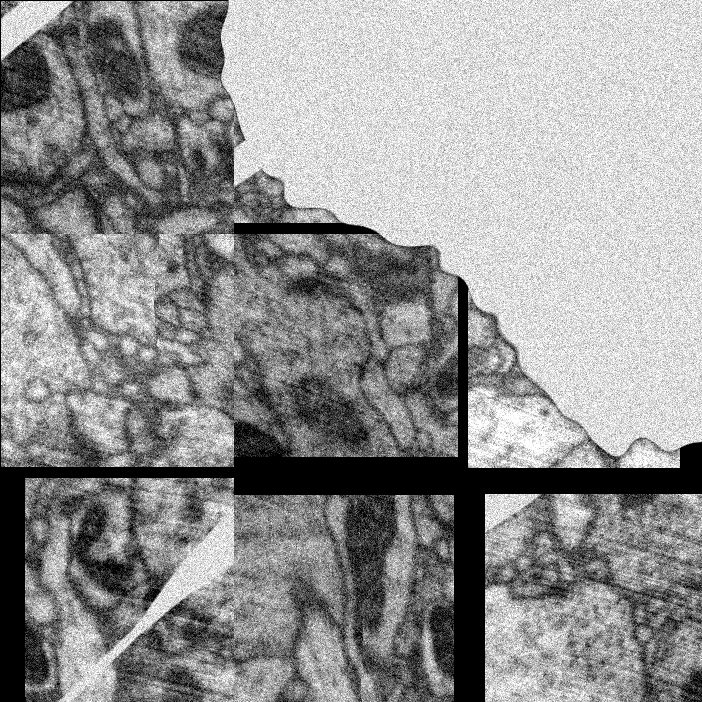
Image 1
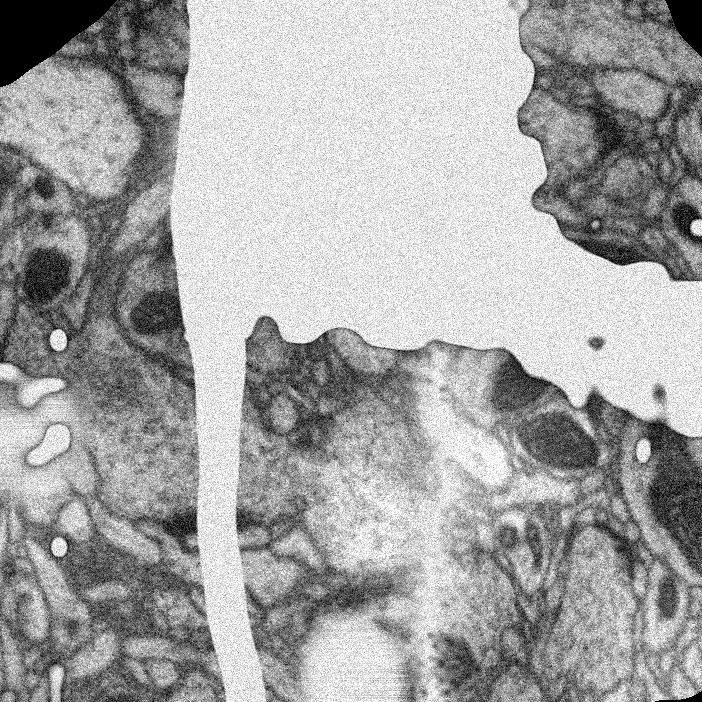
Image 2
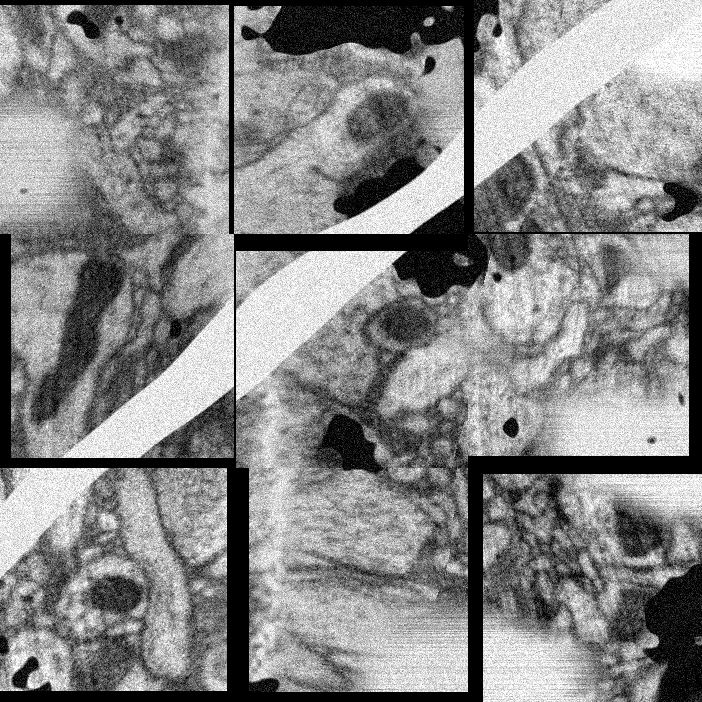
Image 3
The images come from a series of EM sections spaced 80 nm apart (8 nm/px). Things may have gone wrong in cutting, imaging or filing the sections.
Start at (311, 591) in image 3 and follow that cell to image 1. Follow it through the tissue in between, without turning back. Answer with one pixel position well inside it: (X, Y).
(400, 367)

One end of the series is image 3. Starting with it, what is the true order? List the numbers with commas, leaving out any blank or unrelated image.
3, 2, 1

